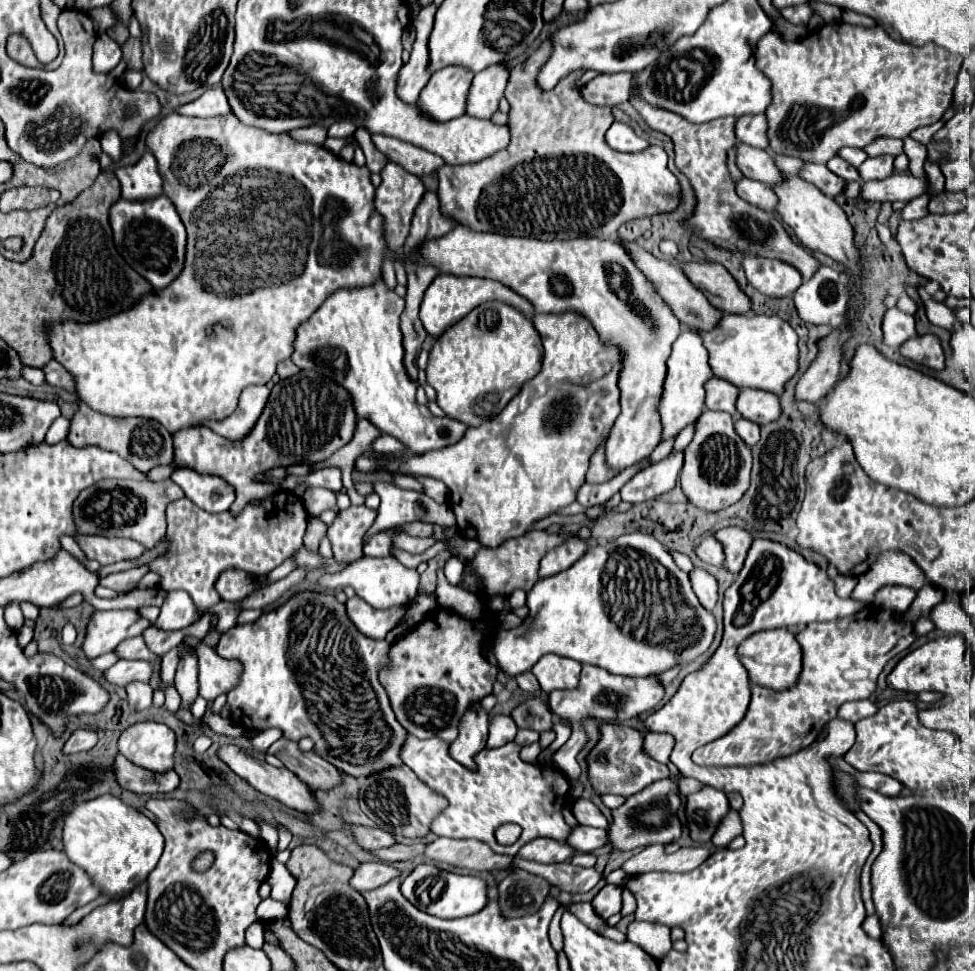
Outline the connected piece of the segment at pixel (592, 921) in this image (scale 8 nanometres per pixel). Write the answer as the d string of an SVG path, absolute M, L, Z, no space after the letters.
M572 903L570 905L570 911L580 919L584 921L584 925L588 925L592 931L608 937L608 939L614 939L614 941L624 941L626 935L620 933L616 927L610 927L604 919L600 919L594 911L594 907L590 907L590 903Z

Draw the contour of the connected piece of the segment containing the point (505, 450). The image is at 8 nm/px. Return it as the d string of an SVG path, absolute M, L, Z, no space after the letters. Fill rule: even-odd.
M540 313L534 315L534 327L542 337L544 345L544 361L542 371L528 381L528 385L522 387L522 391L504 407L500 415L496 415L492 421L472 427L466 431L464 439L456 445L428 451L424 455L410 455L406 453L398 457L384 457L382 461L376 461L374 457L360 455L356 459L356 467L360 471L374 471L378 467L386 471L402 471L402 473L414 473L414 475L428 475L434 479L440 479L450 489L450 505L456 515L458 527L472 527L474 539L482 547L500 547L510 537L520 537L530 531L530 527L564 509L566 505L576 501L578 489L584 485L584 475L588 469L588 459L600 445L600 441L610 433L610 427L614 425L620 405L618 405L618 371L620 371L620 357L616 351L602 345L598 339L596 329L590 325L590 321L576 313ZM576 367L592 367L588 371L586 379L578 377L578 371L584 369Z

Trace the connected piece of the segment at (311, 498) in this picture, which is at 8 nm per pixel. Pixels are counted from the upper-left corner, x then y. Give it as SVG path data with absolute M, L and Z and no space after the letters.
M310 487L303 496L304 504L309 513L313 516L320 516L324 509L334 505L334 495L328 489L320 489L320 487Z

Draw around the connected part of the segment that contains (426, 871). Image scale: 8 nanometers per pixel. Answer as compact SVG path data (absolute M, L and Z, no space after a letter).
M418 865L402 883L400 887L402 895L412 901L420 911L442 917L442 919L458 919L458 917L468 917L476 911L482 911L488 903L486 897L486 881L476 877L476 875L456 875L442 871L434 865Z

